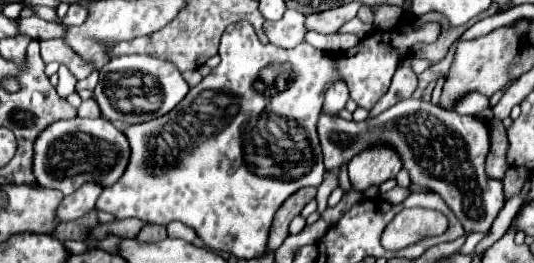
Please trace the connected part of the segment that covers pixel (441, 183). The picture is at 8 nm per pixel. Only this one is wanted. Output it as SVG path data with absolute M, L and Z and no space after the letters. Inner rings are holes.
M405 99L383 111L379 117L365 119L361 123L321 113L317 131L327 171L339 169L341 163L351 161L369 145L393 145L403 157L403 167L409 169L411 183L425 191L439 193L467 233L489 231L505 205L501 181L487 179L485 175L489 129L485 123L477 121L471 115L443 111L441 107L435 107L433 103L425 103L421 99Z

